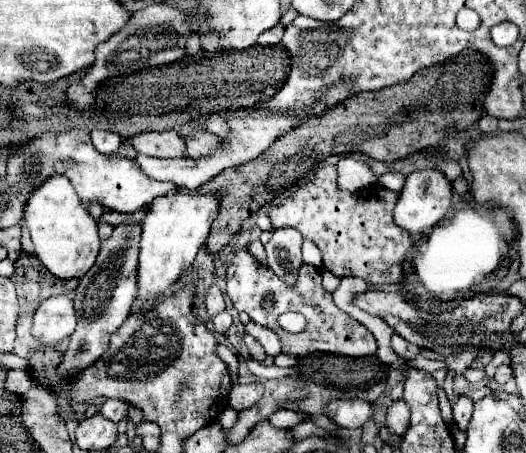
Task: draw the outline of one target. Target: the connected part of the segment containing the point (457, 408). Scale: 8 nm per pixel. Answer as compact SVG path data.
M460 396L458 402L452 406L452 412L454 412L454 424L460 428L460 430L466 430L468 422L470 422L470 416L472 416L472 410L474 410L474 404L468 396Z

